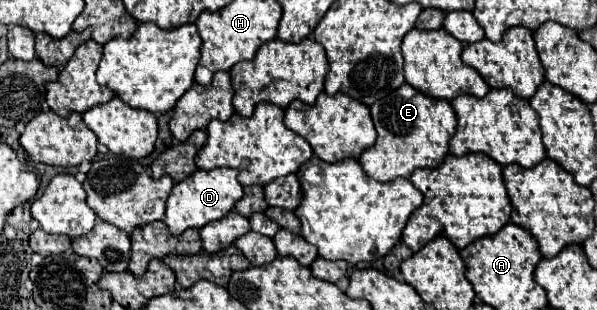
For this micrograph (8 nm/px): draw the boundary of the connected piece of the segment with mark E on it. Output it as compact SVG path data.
M402 84L390 96L374 102L370 106L370 112L378 132L378 140L374 148L362 152L358 162L364 172L378 182L410 178L410 174L418 168L438 168L438 164L442 164L448 154L448 142L458 126L450 102L430 98L414 90L410 84Z

